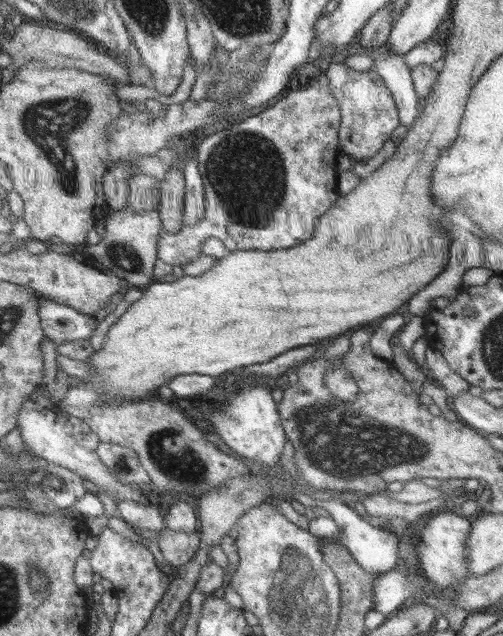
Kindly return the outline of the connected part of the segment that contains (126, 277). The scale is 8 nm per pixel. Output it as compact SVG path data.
M117 210L114 215L106 216L106 233L101 236L98 246L86 245L84 254L94 256L102 266L106 266L114 276L121 278L124 285L131 287L136 292L148 286L152 278L152 266L158 260L156 256L156 240L160 240L161 234L158 230L157 210L141 211L134 213L124 210Z

